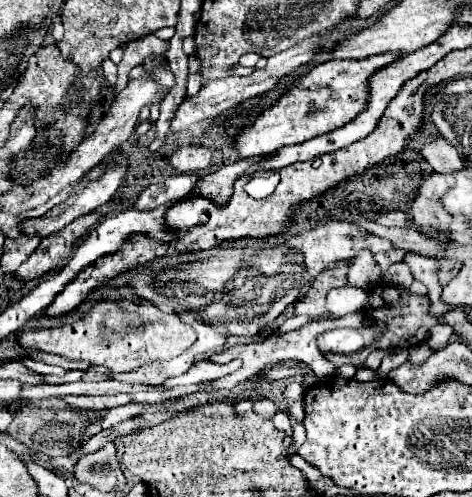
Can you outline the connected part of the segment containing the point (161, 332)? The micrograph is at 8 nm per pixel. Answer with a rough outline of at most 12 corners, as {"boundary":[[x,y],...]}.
{"boundary":[[101,301],[85,323],[19,345],[133,371],[179,357],[191,325],[151,303]]}

